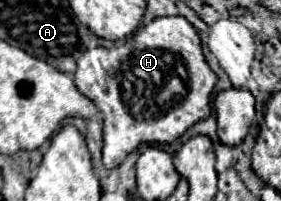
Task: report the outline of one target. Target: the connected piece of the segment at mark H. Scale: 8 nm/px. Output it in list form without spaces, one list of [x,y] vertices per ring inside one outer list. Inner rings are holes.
[[[164,16],[152,20],[148,26],[136,30],[122,46],[116,48],[94,48],[86,50],[78,60],[78,70],[74,84],[76,88],[90,98],[104,116],[104,148],[102,162],[104,166],[116,168],[124,158],[134,152],[144,142],[154,144],[172,144],[176,142],[190,126],[210,116],[210,96],[218,76],[208,66],[202,54],[202,42],[198,30],[182,16]]]

